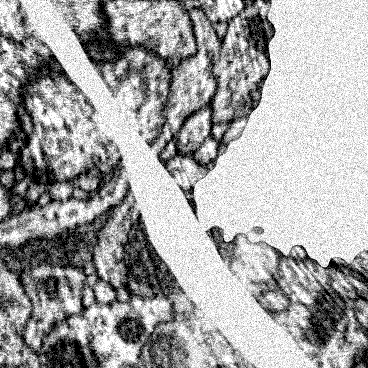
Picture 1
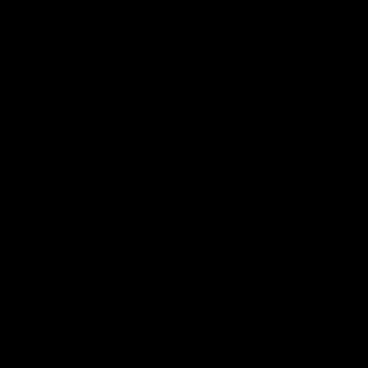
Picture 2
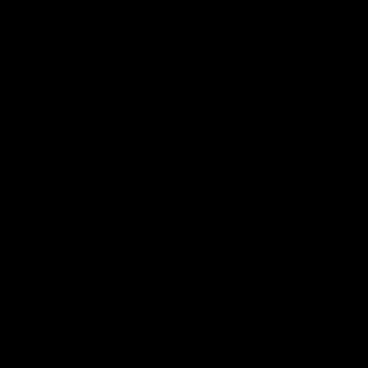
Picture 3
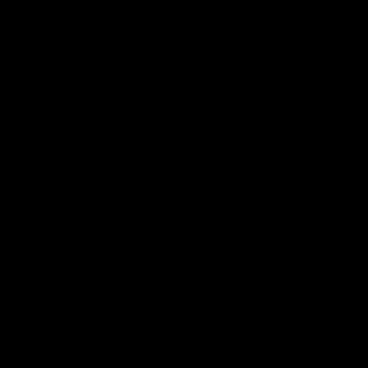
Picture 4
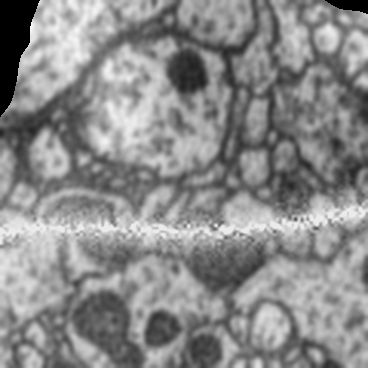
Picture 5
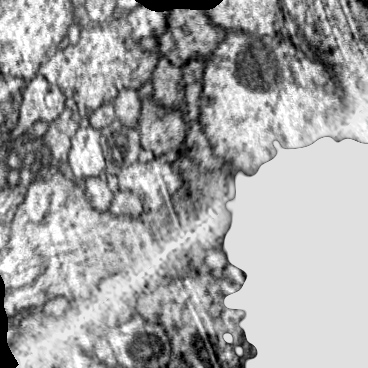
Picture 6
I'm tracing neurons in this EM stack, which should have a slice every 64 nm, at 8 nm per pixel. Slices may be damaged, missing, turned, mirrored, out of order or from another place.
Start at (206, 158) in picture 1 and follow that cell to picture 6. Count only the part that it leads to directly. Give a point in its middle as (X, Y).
(162, 130)

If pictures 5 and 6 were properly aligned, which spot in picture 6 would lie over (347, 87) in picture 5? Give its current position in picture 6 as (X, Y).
(92, 24)

